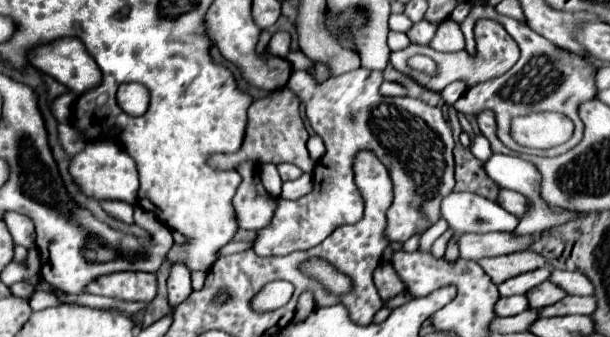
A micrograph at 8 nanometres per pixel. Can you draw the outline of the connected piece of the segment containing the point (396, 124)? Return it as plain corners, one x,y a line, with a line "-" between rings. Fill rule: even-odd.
294,70
288,88
306,104
308,120
318,136
322,136
326,144
326,154
316,162
316,168
312,172
312,192
298,198
298,200
278,200
278,208
274,212
272,222
258,230
258,236
254,240
254,252
258,256
284,256
294,250
308,250
324,242
332,230
344,222
358,222
358,216
364,212
364,198
354,182
354,156
360,150
374,152
380,162
388,168
390,180
394,184
394,200
388,208
388,242
406,242
414,234
426,232
430,226
434,226
440,220
440,202
444,196
448,196
454,190
454,138
448,122
444,120
444,114
440,108
432,108
426,102
410,96
402,98
388,98
378,94
378,88
382,84
382,74
372,70
352,70
342,76
328,78
324,82
318,82
310,72
306,70
-
358,86
366,86
366,102
364,94
358,92
-
396,230
402,232
402,236
392,236

